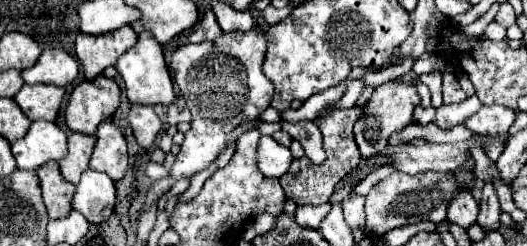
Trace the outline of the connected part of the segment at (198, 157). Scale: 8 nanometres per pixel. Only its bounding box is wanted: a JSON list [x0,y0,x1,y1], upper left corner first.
[139,26,273,216]

